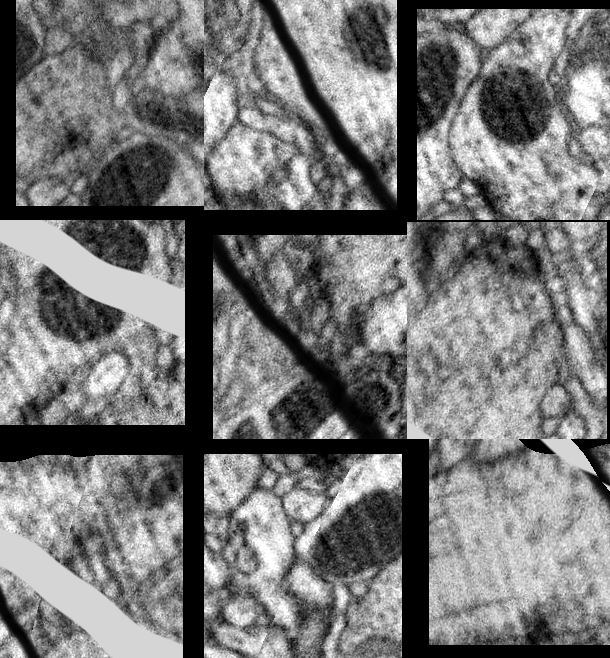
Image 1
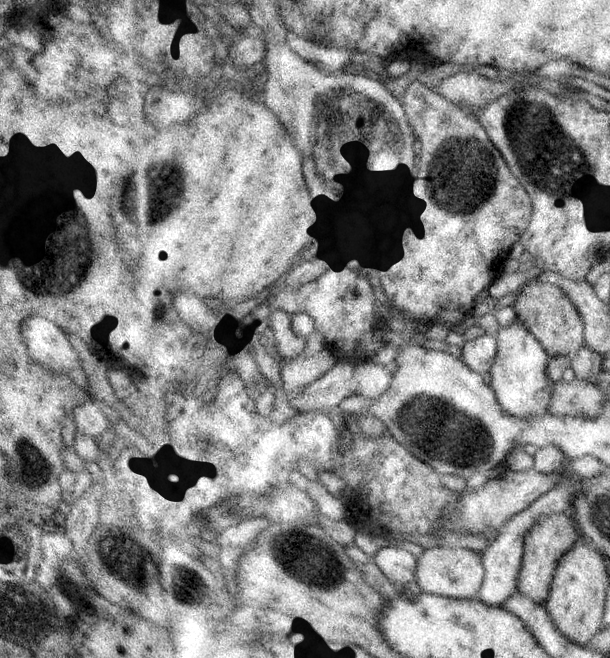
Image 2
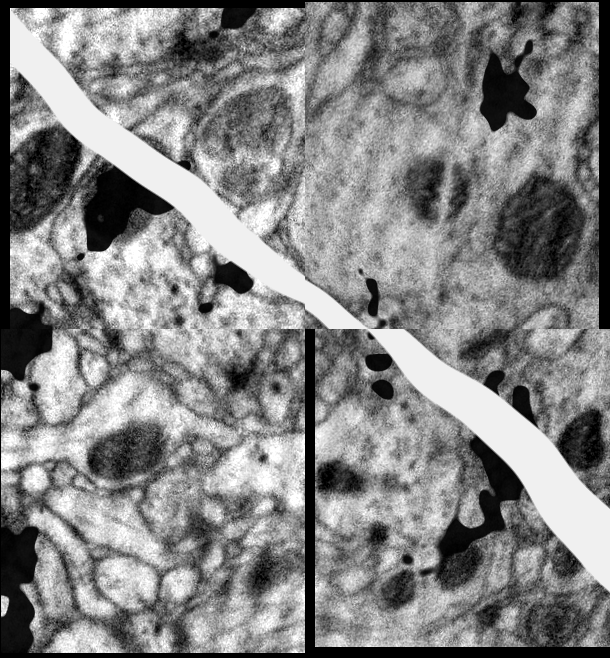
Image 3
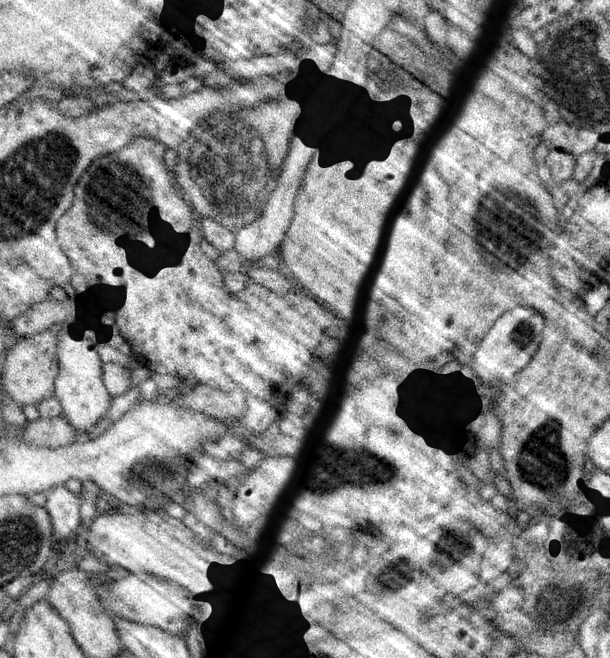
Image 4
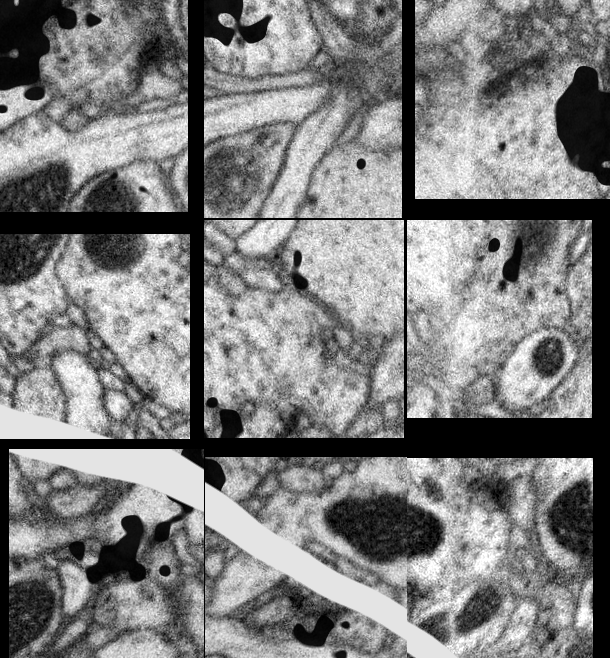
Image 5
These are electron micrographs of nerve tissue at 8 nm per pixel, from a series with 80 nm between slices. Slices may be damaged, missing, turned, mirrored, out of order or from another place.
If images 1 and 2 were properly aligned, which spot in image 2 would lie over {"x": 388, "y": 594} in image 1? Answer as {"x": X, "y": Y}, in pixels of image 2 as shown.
{"x": 427, "y": 488}

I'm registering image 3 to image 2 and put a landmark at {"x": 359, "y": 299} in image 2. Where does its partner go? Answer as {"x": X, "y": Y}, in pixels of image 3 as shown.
{"x": 223, "y": 327}

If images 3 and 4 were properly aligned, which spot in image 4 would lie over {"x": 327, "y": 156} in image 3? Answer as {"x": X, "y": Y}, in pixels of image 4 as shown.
{"x": 335, "y": 183}

